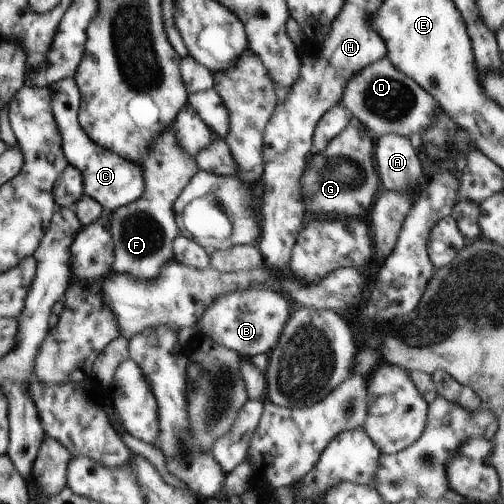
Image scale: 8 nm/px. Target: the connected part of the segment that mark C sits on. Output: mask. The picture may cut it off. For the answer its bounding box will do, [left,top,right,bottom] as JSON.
[48,77,145,211]

